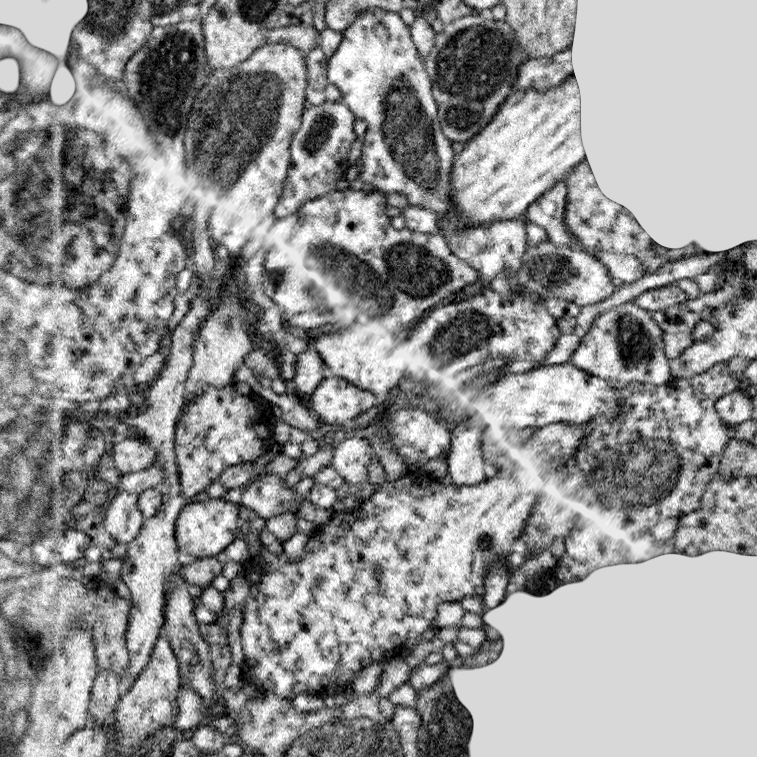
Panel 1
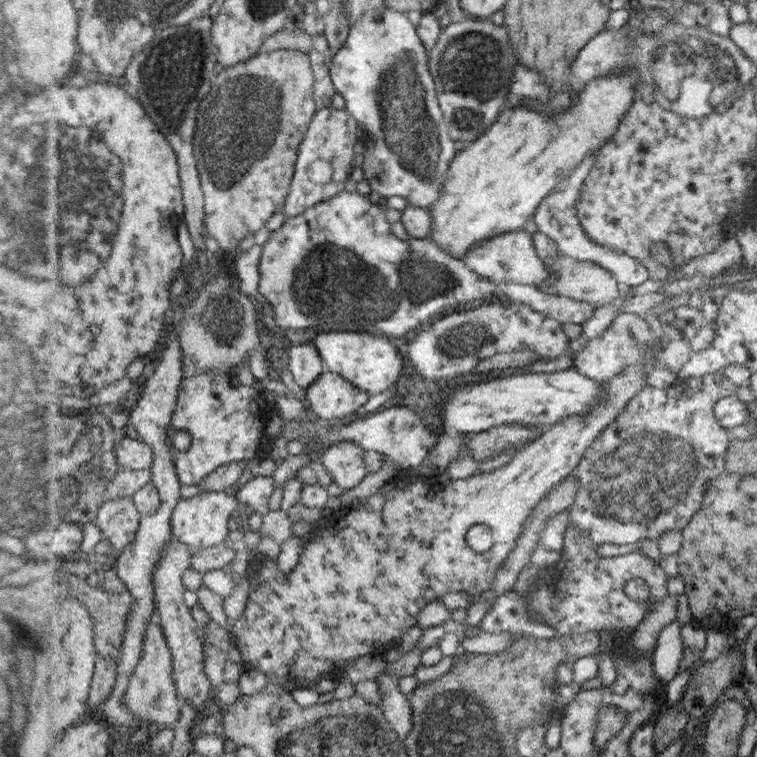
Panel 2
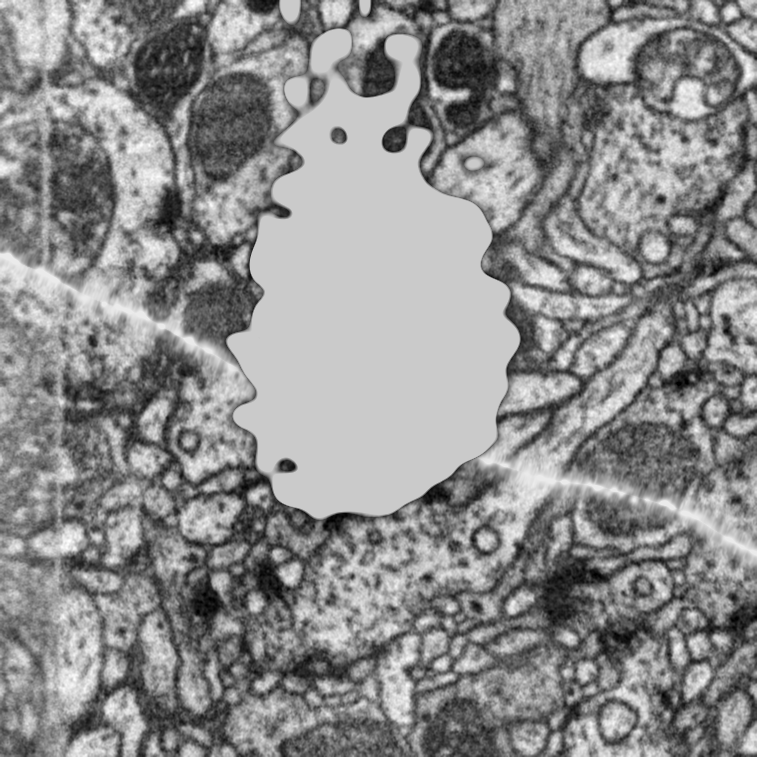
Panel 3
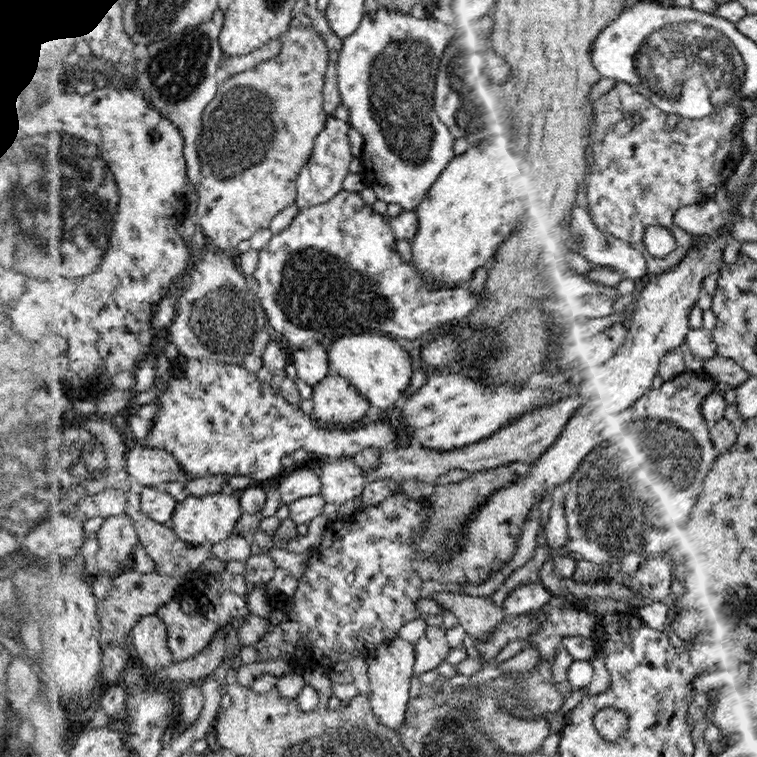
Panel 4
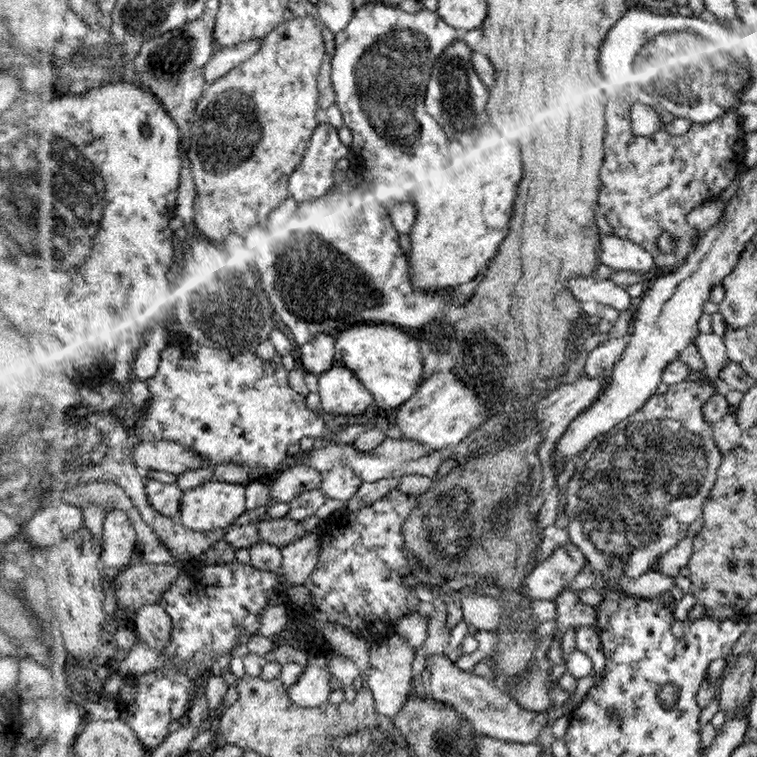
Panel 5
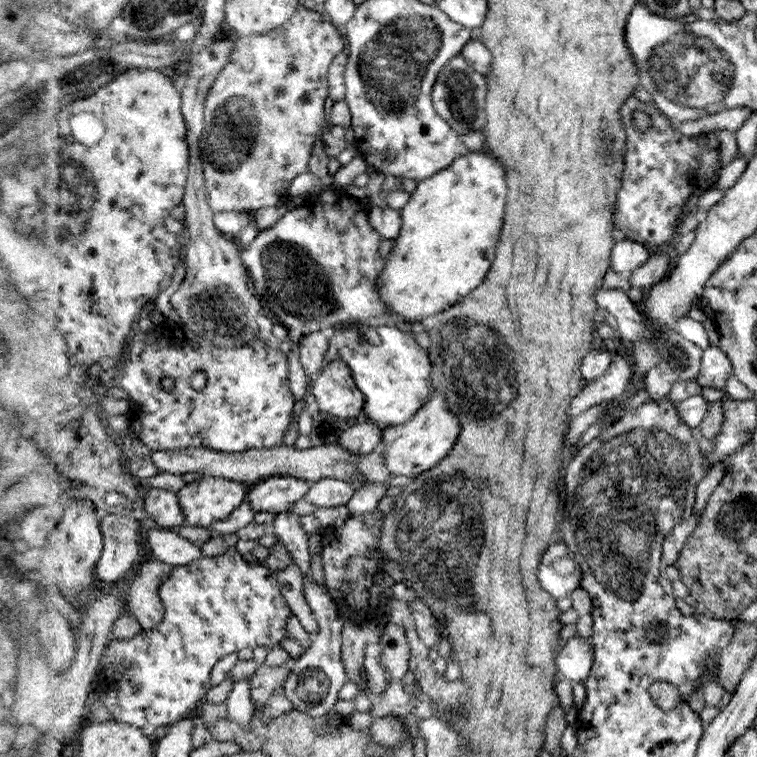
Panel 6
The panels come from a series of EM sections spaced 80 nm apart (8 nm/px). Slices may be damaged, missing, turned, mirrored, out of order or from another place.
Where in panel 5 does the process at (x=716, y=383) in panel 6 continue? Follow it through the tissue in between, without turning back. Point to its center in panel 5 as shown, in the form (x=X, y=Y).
(x=712, y=348)

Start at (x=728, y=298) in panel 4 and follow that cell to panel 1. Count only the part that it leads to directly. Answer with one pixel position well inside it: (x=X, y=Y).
(x=750, y=329)

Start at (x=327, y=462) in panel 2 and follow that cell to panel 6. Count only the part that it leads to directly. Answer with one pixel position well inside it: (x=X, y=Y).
(x=327, y=493)

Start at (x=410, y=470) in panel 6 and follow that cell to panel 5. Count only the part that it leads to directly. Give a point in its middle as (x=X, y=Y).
(x=445, y=412)

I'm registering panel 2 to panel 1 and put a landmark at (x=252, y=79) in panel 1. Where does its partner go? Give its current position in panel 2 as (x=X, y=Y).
(x=257, y=83)

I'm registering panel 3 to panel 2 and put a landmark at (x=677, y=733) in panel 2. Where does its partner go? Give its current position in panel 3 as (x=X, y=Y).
(x=683, y=735)

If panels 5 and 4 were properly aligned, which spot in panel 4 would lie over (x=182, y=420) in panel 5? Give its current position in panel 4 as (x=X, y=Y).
(x=178, y=429)

